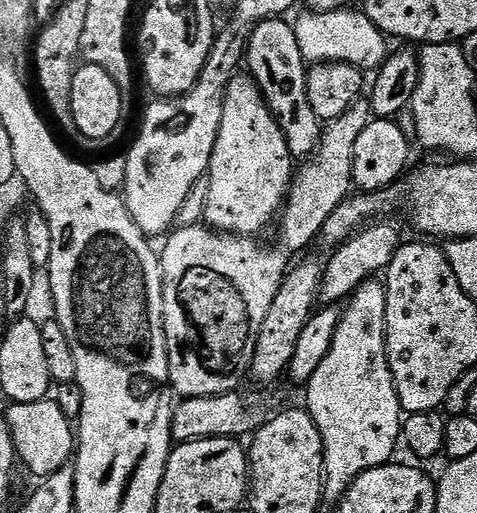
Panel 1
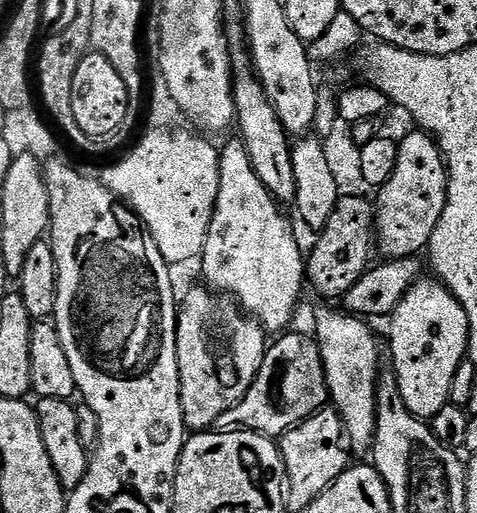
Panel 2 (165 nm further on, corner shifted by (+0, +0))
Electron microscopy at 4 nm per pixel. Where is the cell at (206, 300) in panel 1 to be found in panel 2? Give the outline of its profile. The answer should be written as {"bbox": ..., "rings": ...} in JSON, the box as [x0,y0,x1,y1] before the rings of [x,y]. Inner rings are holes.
{"bbox":[176,287,266,433],"rings":[[[207,287],[192,288],[183,293],[176,318],[176,361],[180,371],[180,397],[184,427],[193,433],[211,429],[226,410],[230,410],[250,390],[254,378],[264,361],[266,333],[251,316],[245,314],[235,303],[225,302]]]}

